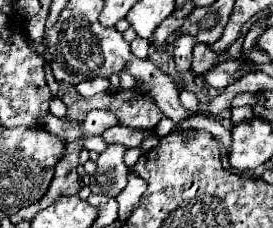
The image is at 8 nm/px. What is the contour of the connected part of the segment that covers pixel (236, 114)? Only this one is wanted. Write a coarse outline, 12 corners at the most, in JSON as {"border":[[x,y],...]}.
{"border":[[233,108],[231,122],[251,122],[255,116],[253,108]]}

